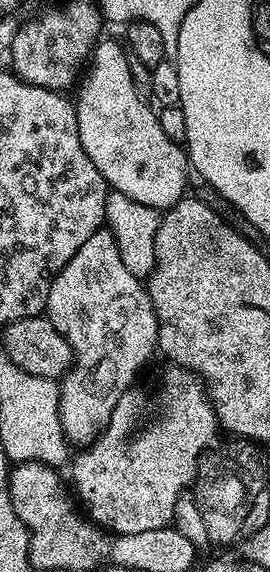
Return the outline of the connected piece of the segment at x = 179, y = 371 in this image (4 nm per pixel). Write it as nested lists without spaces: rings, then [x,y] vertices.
[[[175,365],[160,379],[160,384],[147,395],[140,385],[133,385],[118,397],[108,425],[93,443],[73,458],[72,483],[75,494],[89,519],[114,535],[146,533],[167,528],[176,514],[176,502],[185,489],[196,482],[199,463],[216,439],[218,420],[208,392],[198,376]]]

